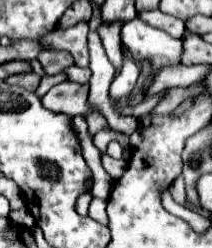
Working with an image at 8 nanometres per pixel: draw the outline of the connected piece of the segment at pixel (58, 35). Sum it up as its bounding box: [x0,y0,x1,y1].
[39,21,89,67]

